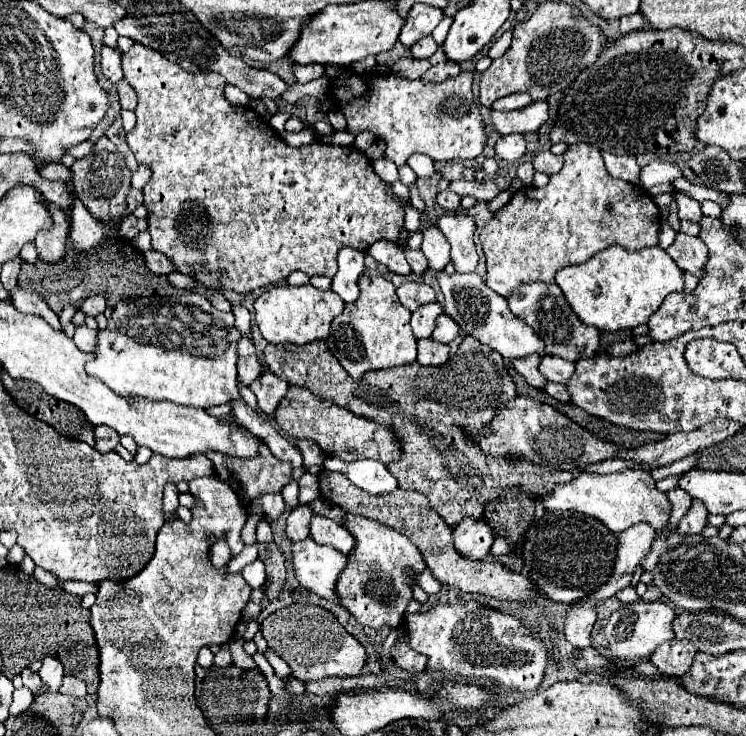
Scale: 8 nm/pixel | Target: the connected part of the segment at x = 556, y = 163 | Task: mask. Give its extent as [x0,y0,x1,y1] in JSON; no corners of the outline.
[534,152,564,174]

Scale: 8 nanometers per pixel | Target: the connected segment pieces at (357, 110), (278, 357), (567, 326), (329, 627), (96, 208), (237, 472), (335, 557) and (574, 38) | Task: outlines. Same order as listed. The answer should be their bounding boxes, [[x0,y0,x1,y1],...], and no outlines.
[[330,68,486,166],[262,336,574,528],[506,282,600,362],[260,604,366,680],[70,136,130,224],[206,444,294,510],[292,538,346,602],[480,2,606,108]]

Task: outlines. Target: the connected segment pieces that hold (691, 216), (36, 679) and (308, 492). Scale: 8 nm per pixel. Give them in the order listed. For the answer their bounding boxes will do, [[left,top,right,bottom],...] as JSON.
[[674,192,702,222],[22,668,42,698],[298,473,320,505]]

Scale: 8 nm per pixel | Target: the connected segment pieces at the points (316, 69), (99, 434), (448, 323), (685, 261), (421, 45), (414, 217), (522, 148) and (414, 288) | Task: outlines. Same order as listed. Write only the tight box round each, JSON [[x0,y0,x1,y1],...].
[[292,64,324,84],[96,426,120,454],[432,314,460,344],[668,232,708,278],[410,36,438,58],[404,206,420,232],[496,134,526,164],[396,282,436,312]]

